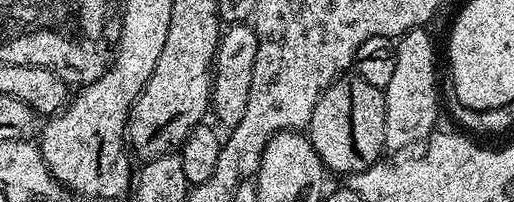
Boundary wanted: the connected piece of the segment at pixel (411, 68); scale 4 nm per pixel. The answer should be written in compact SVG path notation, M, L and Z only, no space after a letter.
M426 27L415 28L398 37L395 44L395 61L397 66L393 70L393 78L385 90L387 98L387 113L385 114L385 134L388 141L420 140L426 141L431 133L436 131L435 119L439 116L439 88L435 85L435 44L427 33Z

